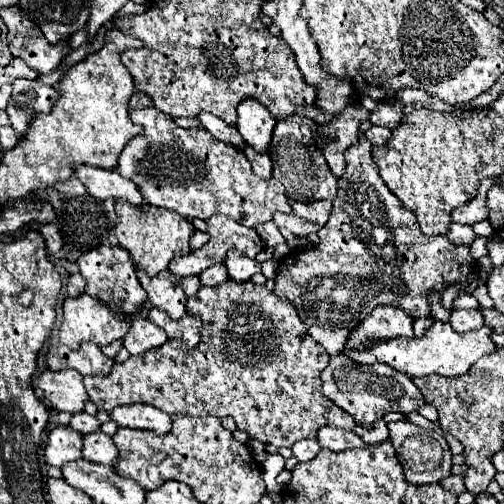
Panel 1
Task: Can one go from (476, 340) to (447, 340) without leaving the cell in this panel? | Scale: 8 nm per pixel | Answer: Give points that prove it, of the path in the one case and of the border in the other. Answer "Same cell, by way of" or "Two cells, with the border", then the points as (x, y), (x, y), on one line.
Same cell, by way of (462, 344)

